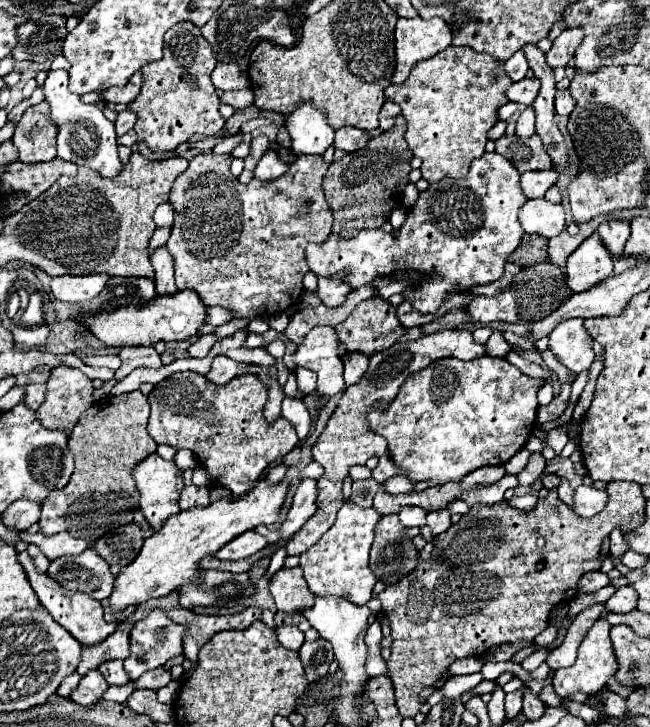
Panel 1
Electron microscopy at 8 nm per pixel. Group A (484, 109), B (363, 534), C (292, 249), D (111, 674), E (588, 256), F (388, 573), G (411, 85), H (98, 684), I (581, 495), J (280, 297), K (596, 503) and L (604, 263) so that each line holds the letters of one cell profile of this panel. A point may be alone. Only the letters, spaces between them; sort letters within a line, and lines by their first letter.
A G
B
C J
D
E L
F
H
I K

